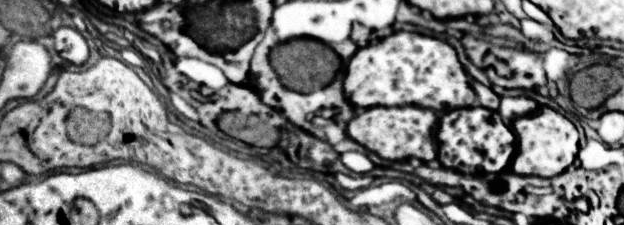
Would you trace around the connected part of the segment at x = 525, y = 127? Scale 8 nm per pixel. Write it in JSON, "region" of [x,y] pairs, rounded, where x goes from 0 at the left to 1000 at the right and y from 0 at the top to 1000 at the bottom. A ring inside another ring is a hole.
{"region":[[[865,471],[862,489],[856,489],[846,516],[837,516],[830,533],[824,533],[821,551],[824,587],[827,587],[827,693],[821,711],[821,756],[827,773],[840,773],[840,782],[894,782],[901,773],[910,738],[917,738],[917,720],[926,693],[926,578],[923,560],[901,516],[897,498],[878,480],[878,471]]]}

